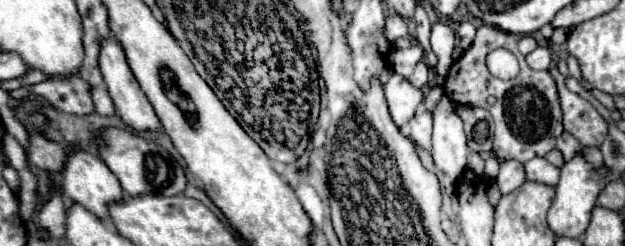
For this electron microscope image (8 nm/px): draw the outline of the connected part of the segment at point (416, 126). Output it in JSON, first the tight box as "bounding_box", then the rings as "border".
{"bounding_box":[410,105,432,151],"border":[[[420,105],[420,107],[418,107],[418,111],[416,111],[416,115],[414,115],[414,117],[412,117],[412,121],[410,121],[410,127],[412,127],[412,135],[410,135],[410,139],[412,139],[418,147],[422,147],[422,149],[430,151],[432,113],[428,113],[428,111]]]}

